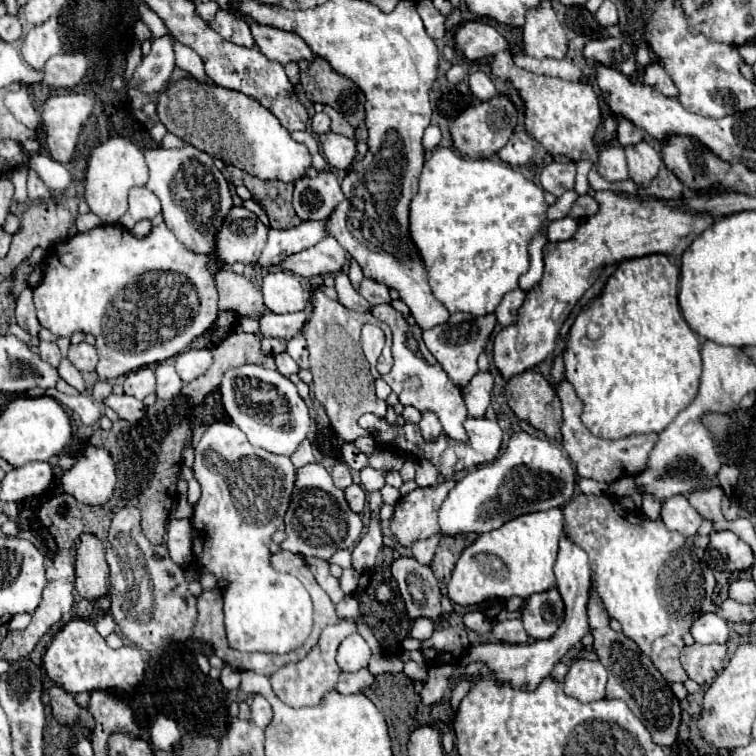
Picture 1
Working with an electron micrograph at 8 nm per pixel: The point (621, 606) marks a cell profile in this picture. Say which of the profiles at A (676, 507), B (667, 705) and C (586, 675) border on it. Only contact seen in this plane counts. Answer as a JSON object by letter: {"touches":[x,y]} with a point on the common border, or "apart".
{"A":{"touches":[674,530]},"B":{"touches":[646,655]},"C":"apart"}

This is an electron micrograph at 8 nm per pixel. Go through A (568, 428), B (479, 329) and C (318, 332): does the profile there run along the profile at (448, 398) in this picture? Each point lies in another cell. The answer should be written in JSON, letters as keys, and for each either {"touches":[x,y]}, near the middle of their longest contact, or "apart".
{"A":"apart","B":{"touches":[438,362]},"C":{"touches":[392,339]}}

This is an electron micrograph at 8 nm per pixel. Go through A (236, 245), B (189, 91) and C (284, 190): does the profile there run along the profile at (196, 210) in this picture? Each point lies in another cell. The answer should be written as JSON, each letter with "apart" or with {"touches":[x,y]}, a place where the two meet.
{"A":{"touches":[216,237]},"B":{"touches":[201,150]},"C":{"touches":[224,176]}}

